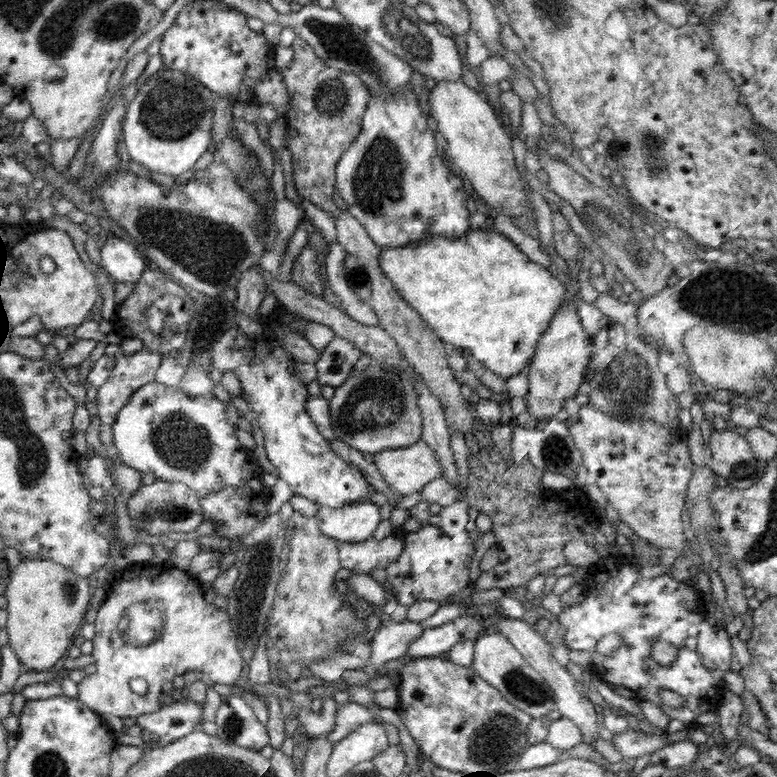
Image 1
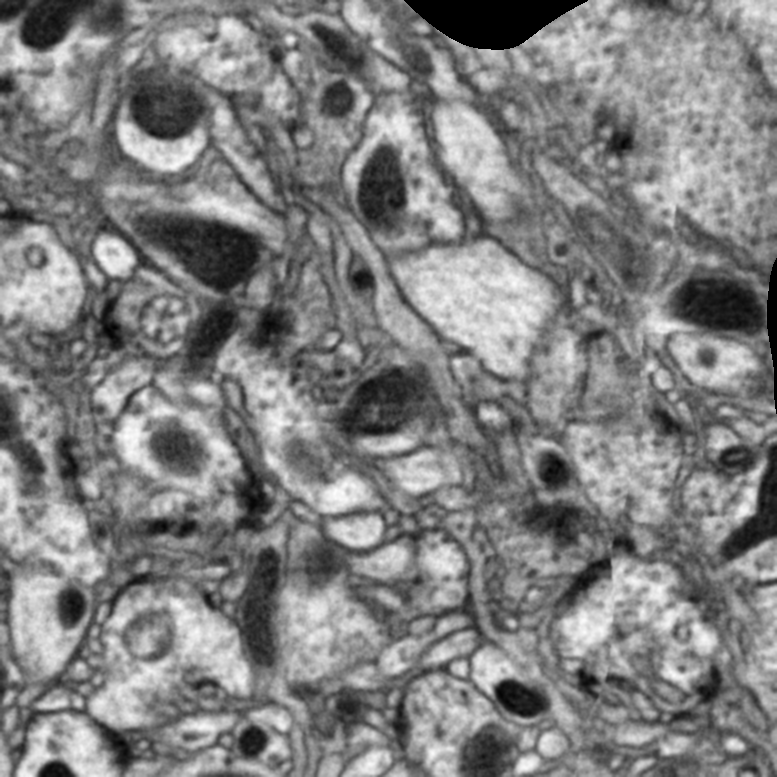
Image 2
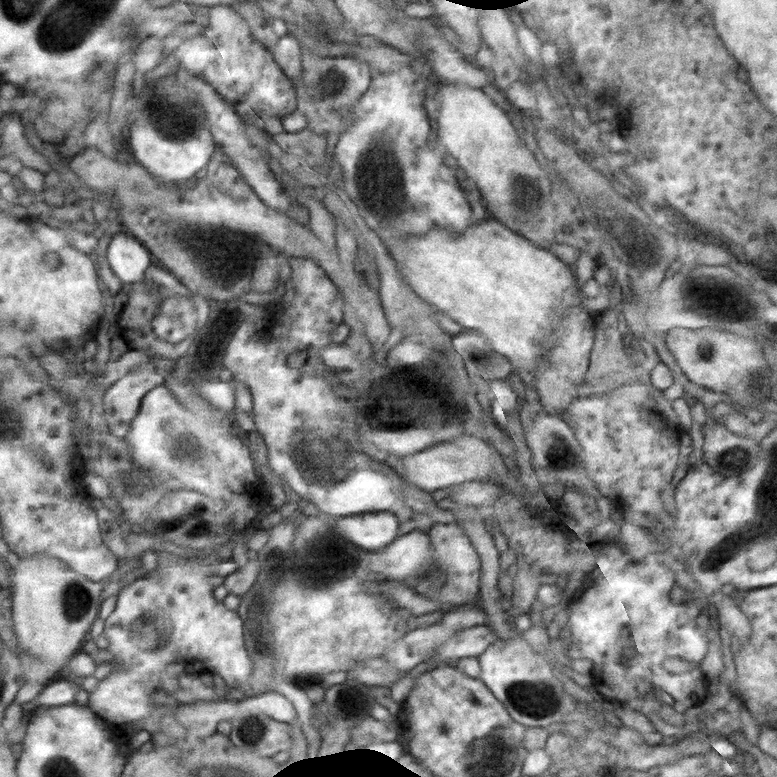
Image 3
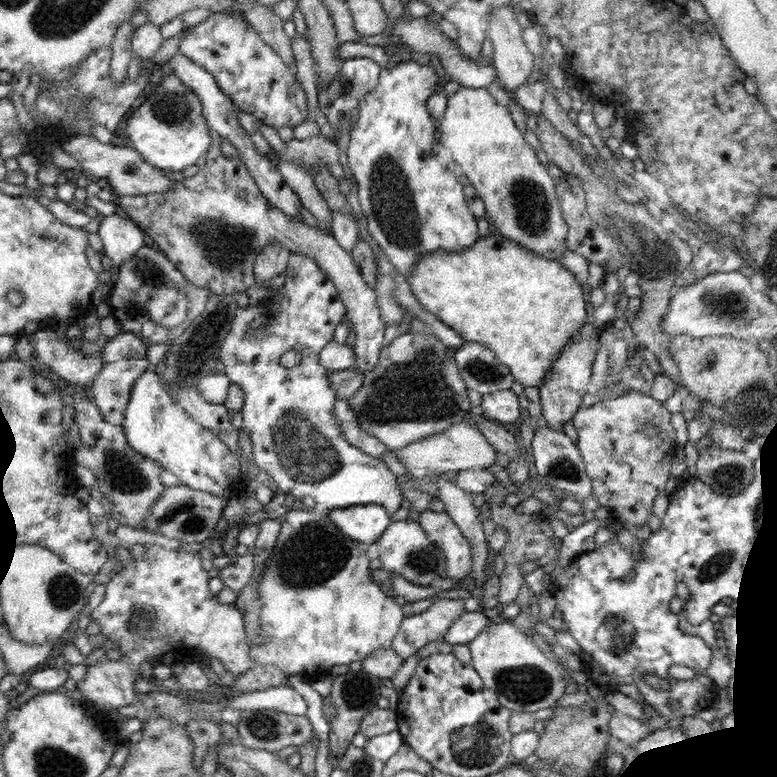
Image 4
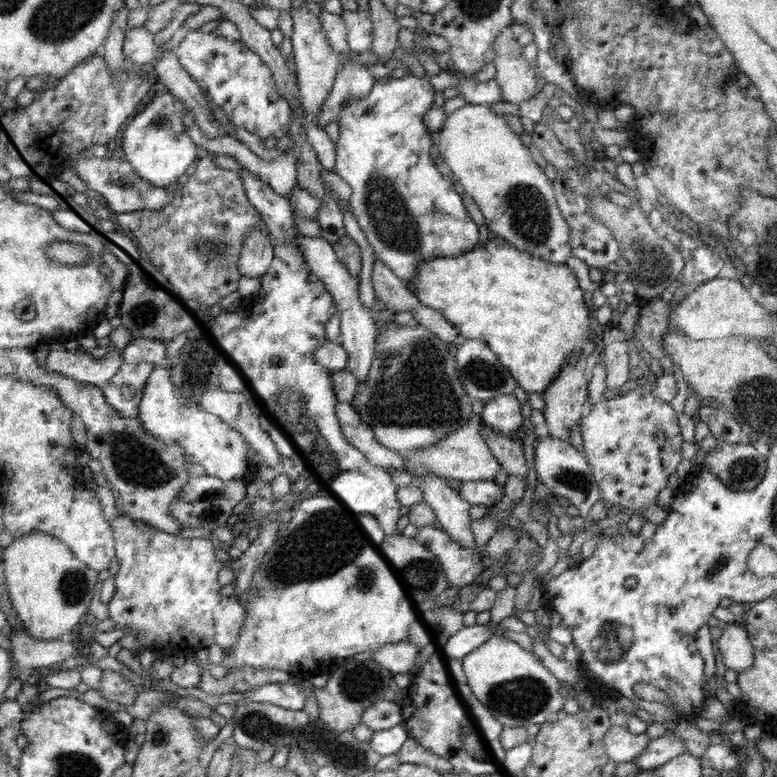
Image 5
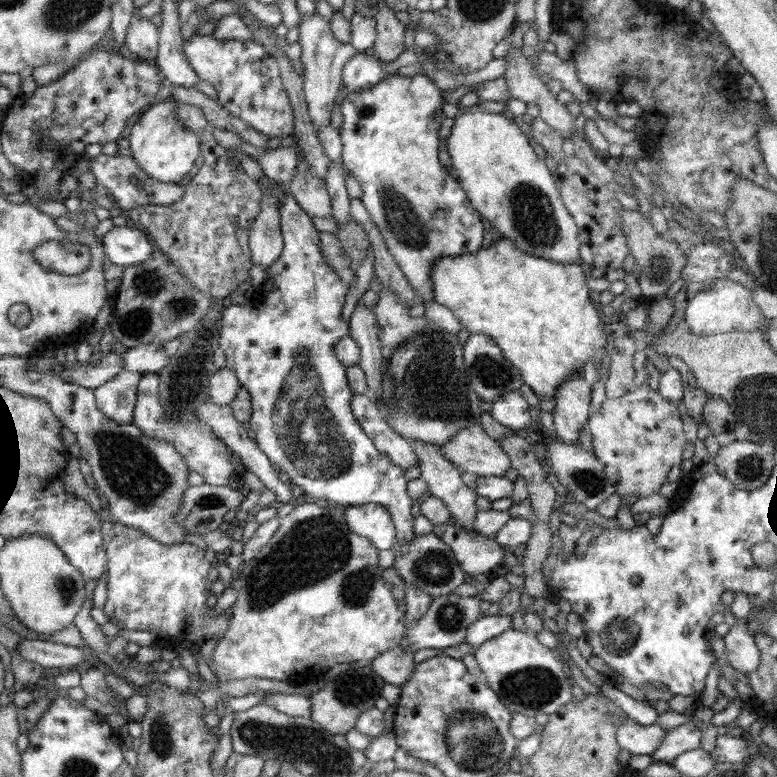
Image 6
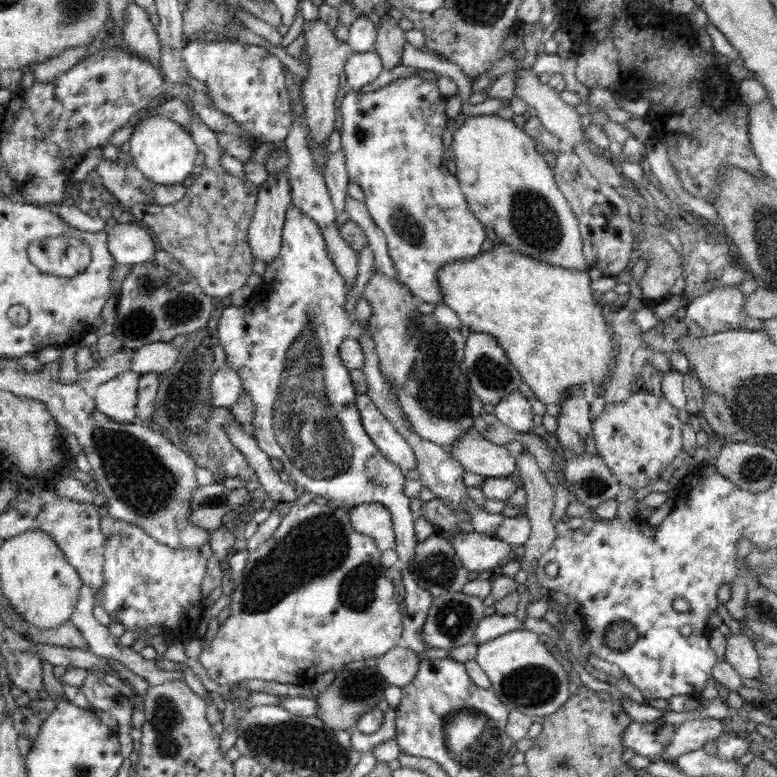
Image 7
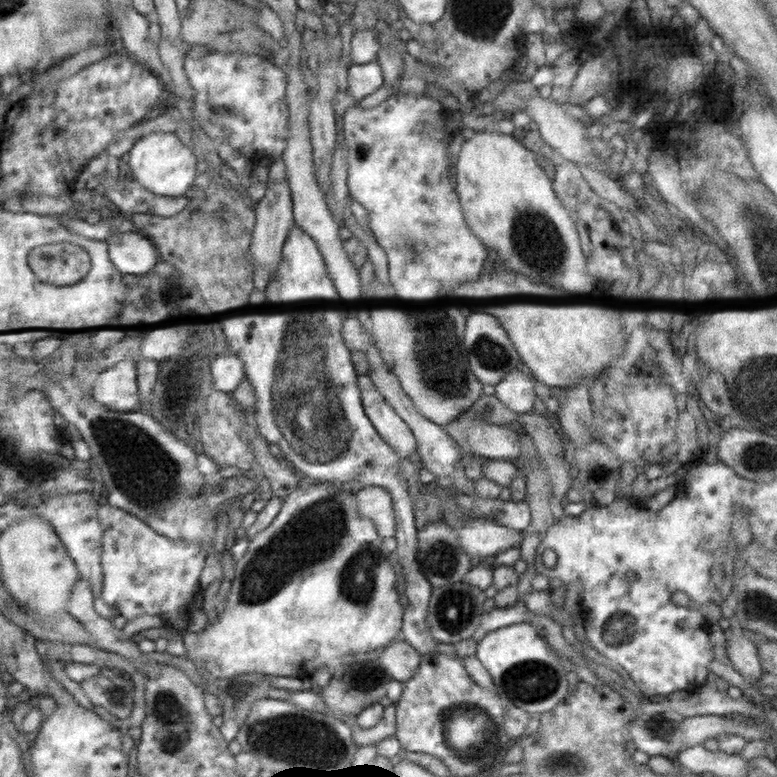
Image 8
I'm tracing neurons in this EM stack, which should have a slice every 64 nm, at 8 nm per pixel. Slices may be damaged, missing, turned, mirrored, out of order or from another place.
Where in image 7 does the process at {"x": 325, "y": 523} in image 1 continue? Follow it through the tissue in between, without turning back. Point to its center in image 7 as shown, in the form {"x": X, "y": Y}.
{"x": 374, "y": 520}

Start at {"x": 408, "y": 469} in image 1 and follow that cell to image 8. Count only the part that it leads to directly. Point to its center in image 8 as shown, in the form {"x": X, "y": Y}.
{"x": 492, "y": 442}

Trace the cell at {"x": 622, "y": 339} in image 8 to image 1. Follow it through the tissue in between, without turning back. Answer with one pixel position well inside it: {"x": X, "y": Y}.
{"x": 479, "y": 293}

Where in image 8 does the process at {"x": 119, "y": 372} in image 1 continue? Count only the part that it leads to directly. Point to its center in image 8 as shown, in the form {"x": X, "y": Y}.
{"x": 118, "y": 388}

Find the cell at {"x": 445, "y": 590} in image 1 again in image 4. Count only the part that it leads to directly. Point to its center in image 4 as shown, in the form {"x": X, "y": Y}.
{"x": 438, "y": 526}

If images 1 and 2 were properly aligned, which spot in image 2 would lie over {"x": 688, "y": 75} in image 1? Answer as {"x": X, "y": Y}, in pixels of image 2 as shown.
{"x": 697, "y": 59}

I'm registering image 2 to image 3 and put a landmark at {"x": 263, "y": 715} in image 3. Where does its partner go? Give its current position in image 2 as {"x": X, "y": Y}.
{"x": 265, "y": 727}

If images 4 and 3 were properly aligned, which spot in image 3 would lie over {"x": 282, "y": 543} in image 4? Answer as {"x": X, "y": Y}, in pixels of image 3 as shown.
{"x": 291, "y": 549}

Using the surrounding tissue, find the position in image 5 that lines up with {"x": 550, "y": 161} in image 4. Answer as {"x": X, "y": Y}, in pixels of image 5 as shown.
{"x": 549, "y": 167}

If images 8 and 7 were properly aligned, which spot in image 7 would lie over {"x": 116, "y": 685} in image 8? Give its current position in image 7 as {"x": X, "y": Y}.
{"x": 116, "y": 690}

